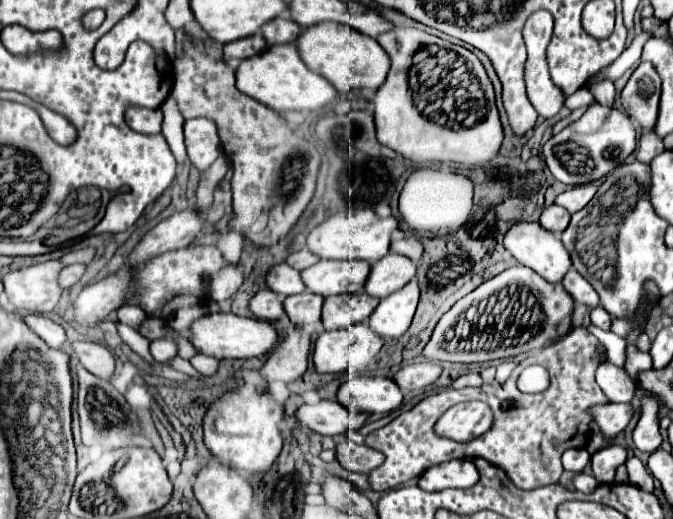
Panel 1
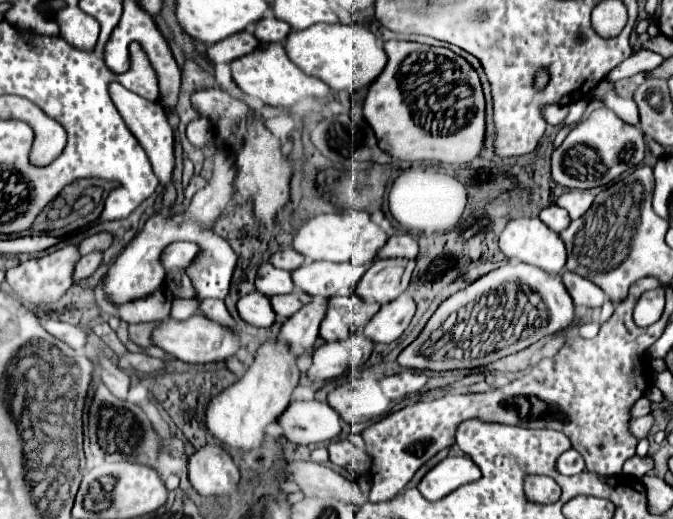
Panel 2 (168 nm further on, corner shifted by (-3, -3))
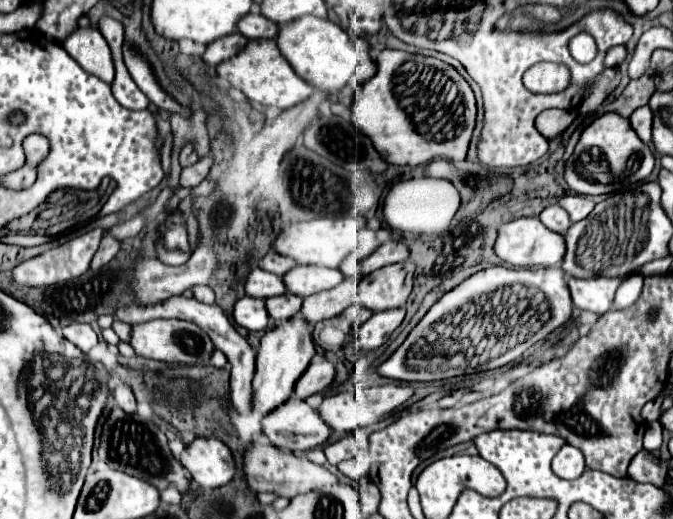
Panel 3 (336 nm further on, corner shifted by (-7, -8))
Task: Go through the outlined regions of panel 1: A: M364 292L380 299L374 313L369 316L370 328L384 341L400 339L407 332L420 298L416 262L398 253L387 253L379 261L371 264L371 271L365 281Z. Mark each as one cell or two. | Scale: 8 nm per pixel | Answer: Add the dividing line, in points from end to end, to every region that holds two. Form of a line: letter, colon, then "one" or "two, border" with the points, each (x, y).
A: two, border (415, 278), (411, 278), (400, 288), (380, 300)

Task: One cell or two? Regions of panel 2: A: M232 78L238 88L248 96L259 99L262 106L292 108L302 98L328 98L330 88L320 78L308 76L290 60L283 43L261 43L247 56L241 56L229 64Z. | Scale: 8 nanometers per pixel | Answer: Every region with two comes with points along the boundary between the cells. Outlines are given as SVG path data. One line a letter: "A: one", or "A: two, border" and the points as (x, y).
A: one

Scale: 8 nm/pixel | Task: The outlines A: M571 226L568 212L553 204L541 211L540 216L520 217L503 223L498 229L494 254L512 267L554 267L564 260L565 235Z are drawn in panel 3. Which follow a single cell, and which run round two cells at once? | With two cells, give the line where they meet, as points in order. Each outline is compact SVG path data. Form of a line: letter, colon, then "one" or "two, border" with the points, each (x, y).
A: two, border (539, 216), (539, 220), (547, 228), (564, 236)

